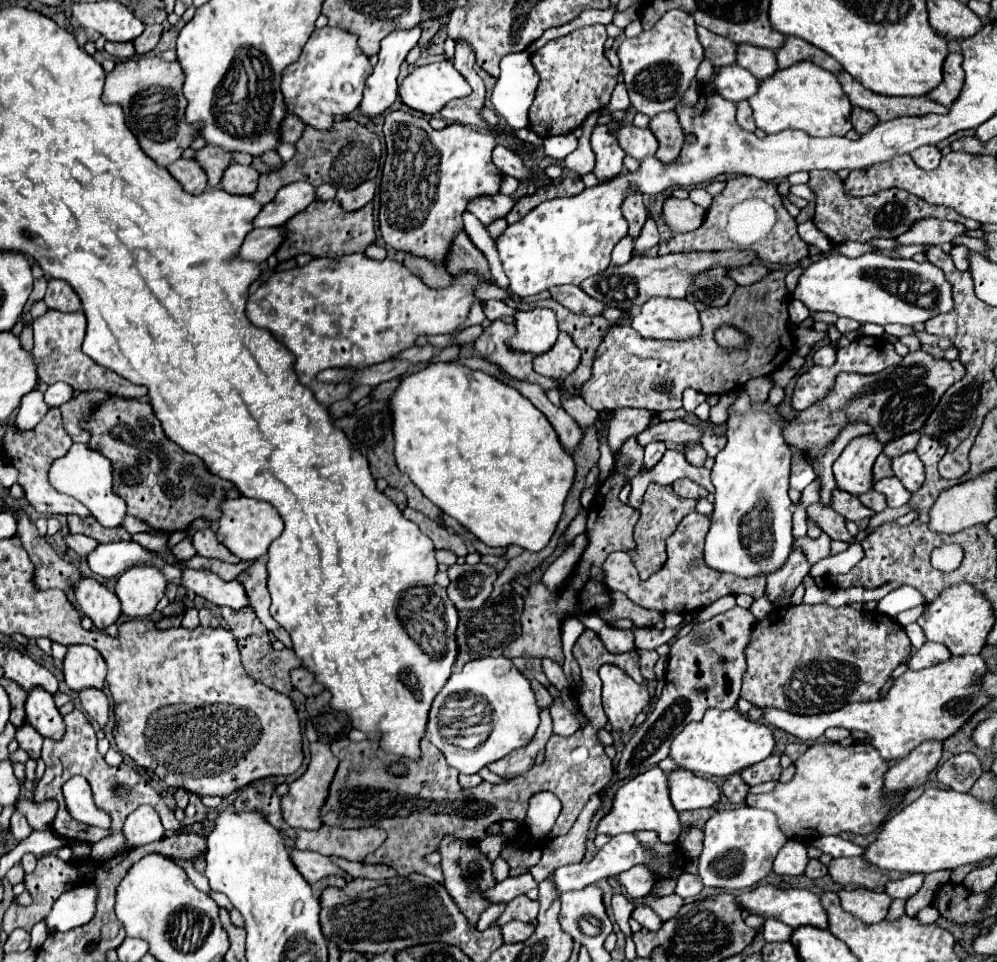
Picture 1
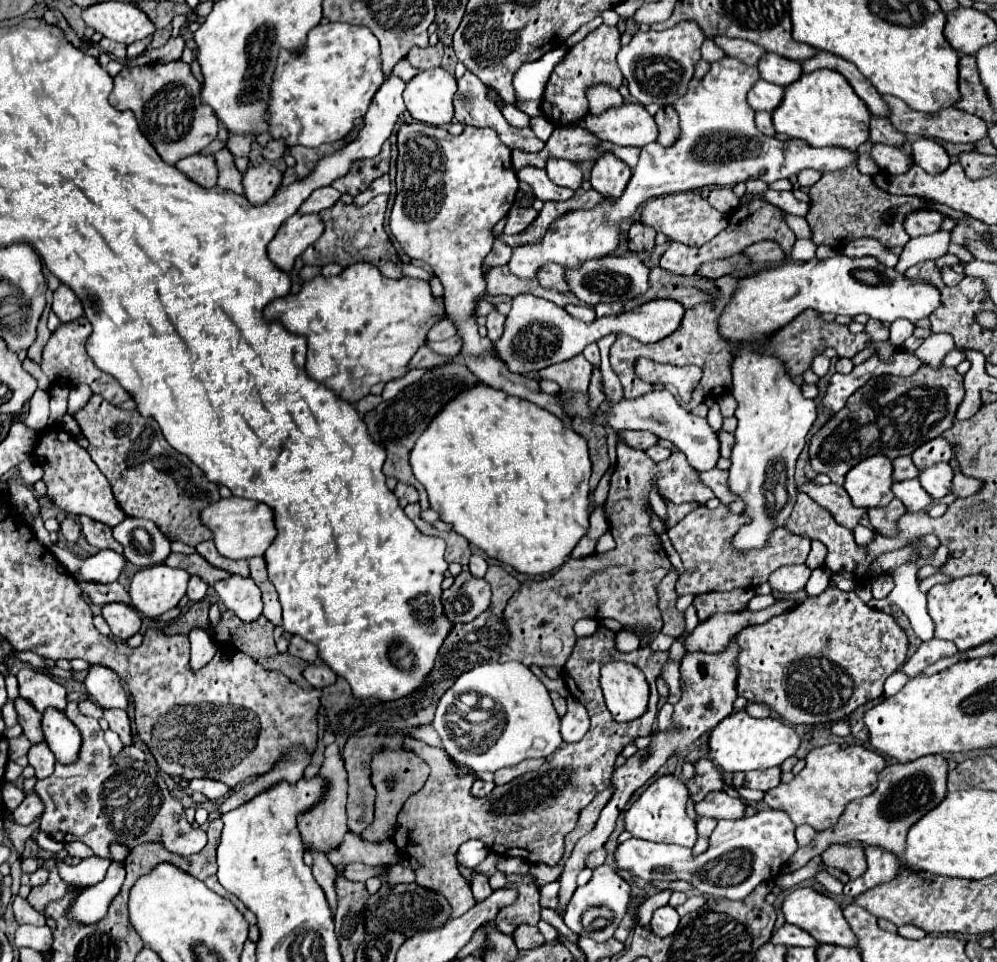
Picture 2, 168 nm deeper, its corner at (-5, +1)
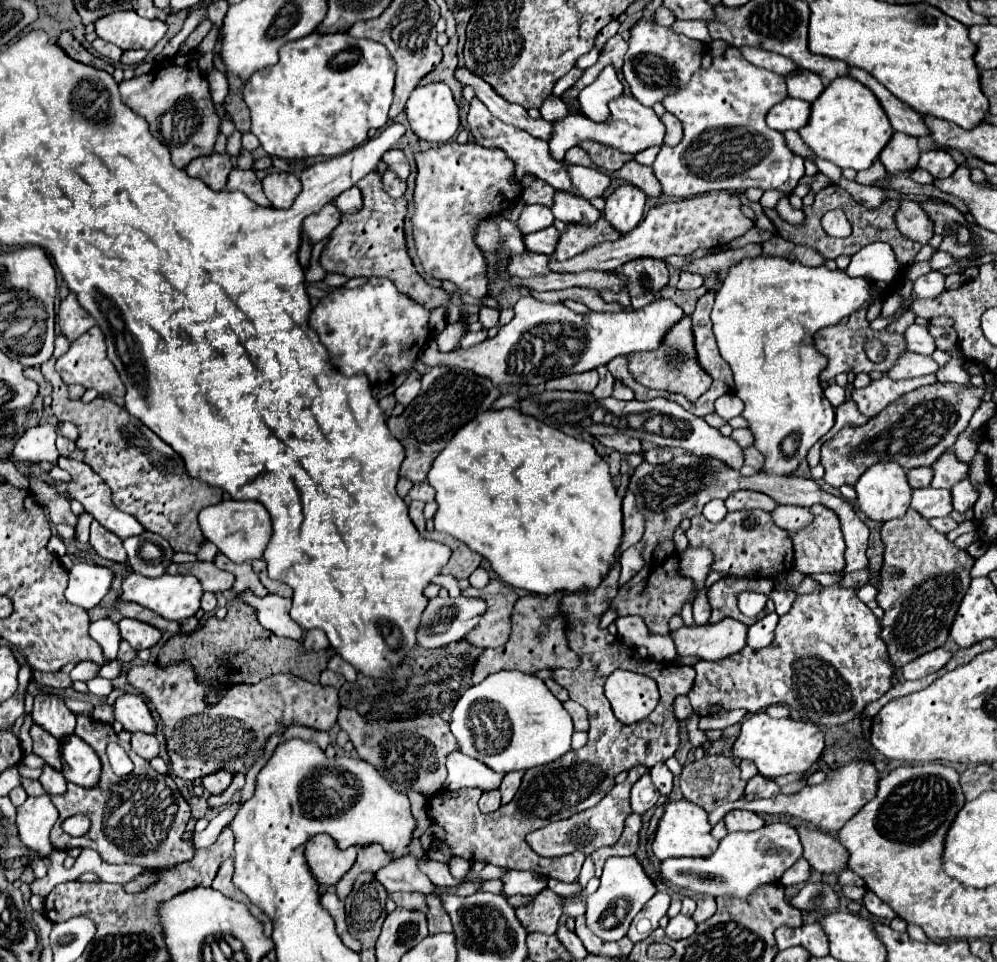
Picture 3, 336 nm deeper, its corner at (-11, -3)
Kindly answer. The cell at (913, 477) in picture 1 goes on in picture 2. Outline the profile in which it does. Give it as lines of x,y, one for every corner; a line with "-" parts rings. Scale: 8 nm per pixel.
933,464
933,468
919,470
917,476
925,492
931,494
933,498
943,498
945,494
949,494
951,478
953,478
953,468
949,464

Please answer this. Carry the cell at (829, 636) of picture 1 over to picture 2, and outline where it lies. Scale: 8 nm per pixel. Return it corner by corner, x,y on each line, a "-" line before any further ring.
827,588
781,616
773,616
765,624
747,626
739,632
739,678
737,692
749,702
759,702
775,710
791,724
823,724
839,720
859,706
883,696
883,682
907,660
909,640
905,630
891,614
875,610
861,602
855,592

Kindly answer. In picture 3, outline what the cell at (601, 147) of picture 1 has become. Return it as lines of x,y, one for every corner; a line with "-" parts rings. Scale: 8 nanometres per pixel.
619,186
609,198
605,206
605,220
619,232
627,234
639,226
643,220
643,206
645,206
645,192
635,186

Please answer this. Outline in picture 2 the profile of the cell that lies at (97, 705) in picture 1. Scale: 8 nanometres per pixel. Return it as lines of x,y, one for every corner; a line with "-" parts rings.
103,710
103,718
109,722
109,730
117,732
125,746
131,744
131,726
125,710

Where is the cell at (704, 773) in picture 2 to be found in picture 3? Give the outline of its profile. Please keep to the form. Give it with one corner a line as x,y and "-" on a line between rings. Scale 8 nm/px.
703,756
701,760
695,760
687,766
683,766
679,784
681,784
683,798
701,806
707,812
713,812
715,808
719,808
725,802
739,800
743,796
743,788
745,788
745,782
739,776
737,762
727,756

